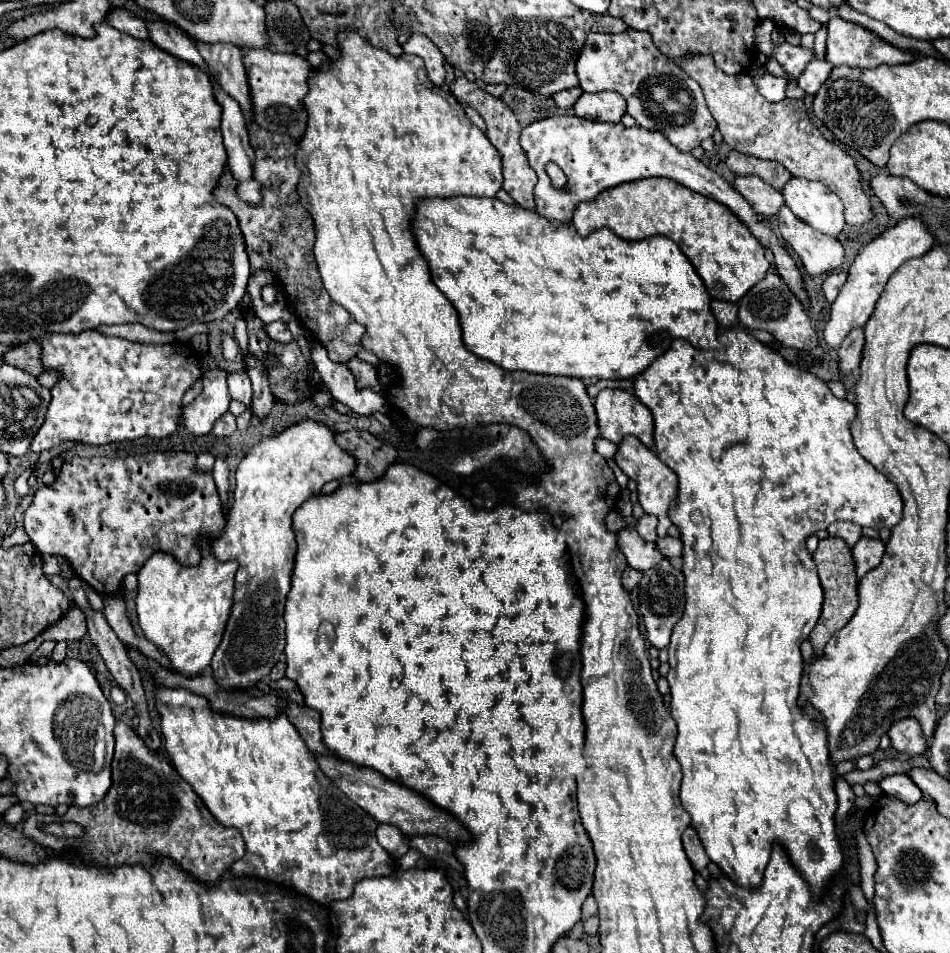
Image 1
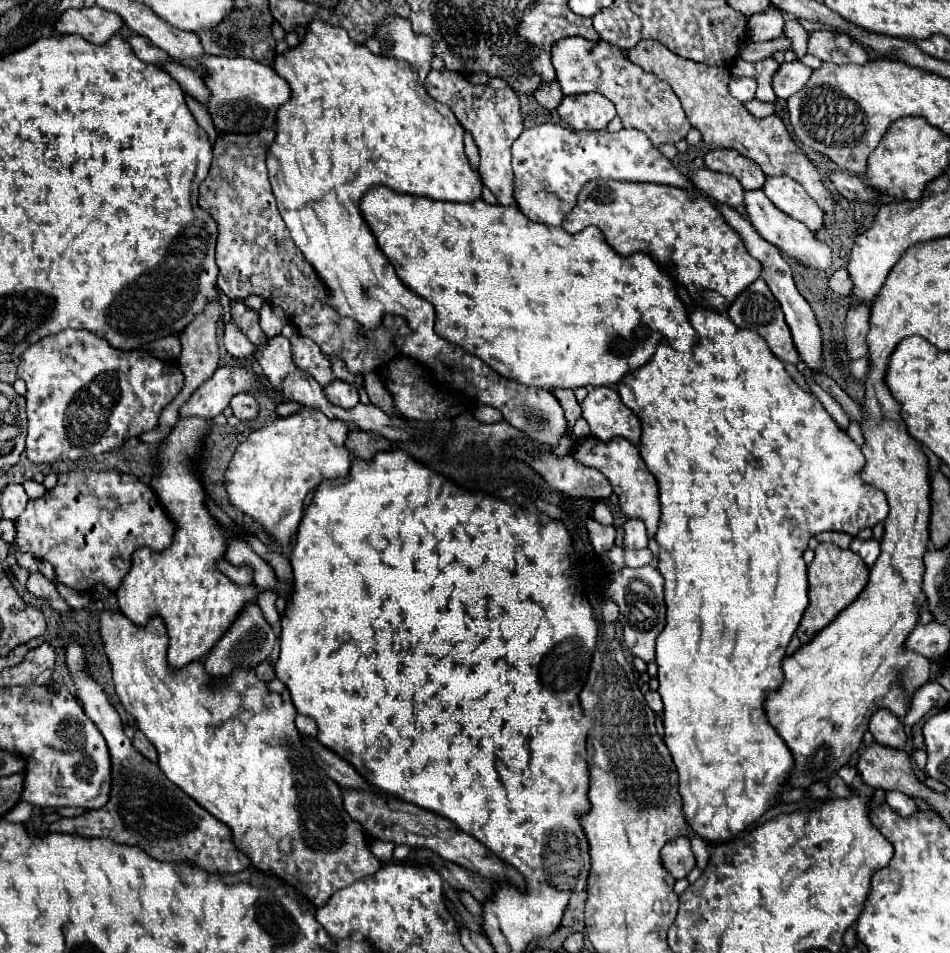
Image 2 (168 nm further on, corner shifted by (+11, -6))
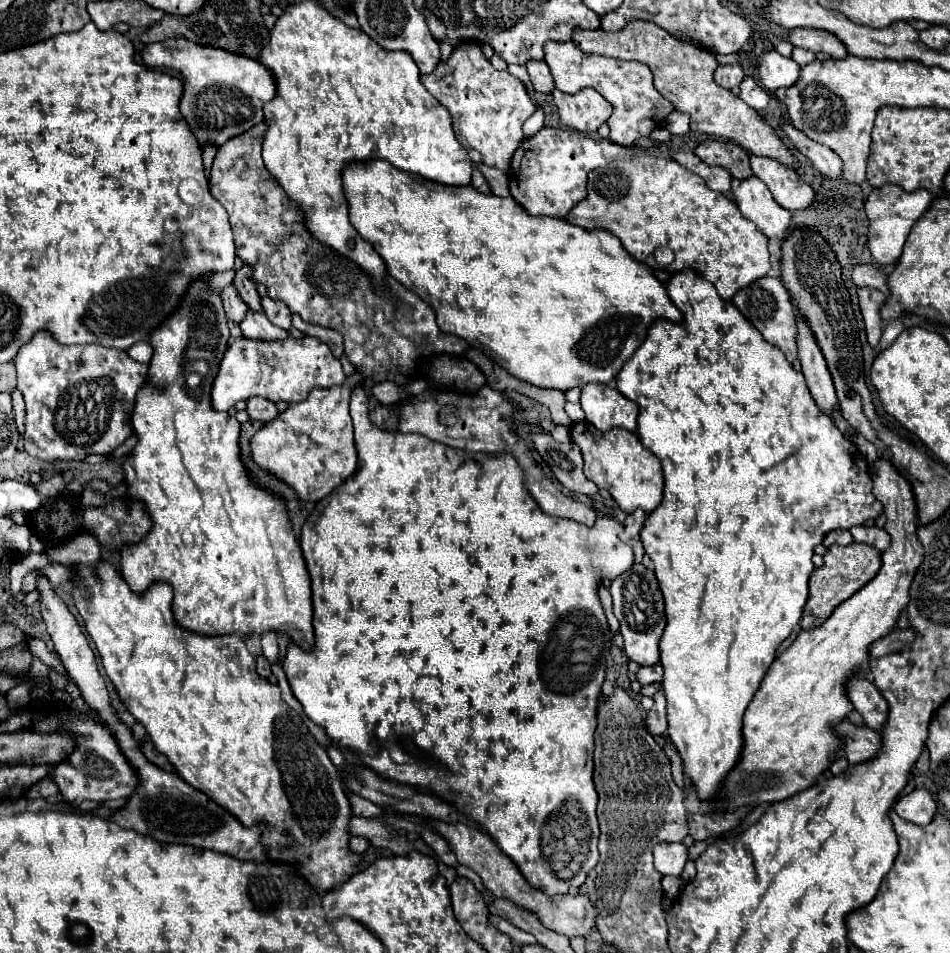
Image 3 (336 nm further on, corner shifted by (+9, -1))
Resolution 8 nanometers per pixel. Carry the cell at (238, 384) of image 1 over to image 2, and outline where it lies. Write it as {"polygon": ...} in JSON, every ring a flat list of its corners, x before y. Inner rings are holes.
{"polygon":[[236,394,230,402,230,408,234,410,234,416,238,420,250,420,258,416,258,400,252,394]]}

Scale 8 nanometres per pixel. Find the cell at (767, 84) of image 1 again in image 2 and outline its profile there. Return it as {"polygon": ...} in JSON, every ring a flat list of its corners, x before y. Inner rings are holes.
{"polygon":[[732,76,730,82,728,82,728,90,730,94,740,100,740,102,748,102,754,98,754,92,756,92,756,84,752,78,736,78]]}

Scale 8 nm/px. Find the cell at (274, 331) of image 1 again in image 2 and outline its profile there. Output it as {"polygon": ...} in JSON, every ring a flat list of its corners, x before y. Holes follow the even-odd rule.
{"polygon":[[266,302,260,308,260,326,268,338,280,334,280,330,284,328,286,322,288,322,288,318,286,318,286,314,282,314,282,310,278,310,278,306,270,306]]}

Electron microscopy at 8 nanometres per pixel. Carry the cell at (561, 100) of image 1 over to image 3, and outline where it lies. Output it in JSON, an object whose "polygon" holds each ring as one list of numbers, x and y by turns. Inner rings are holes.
{"polygon":[[528,61,526,69,528,69,528,75,530,75,536,91,548,95,548,93,552,93,556,89,552,73,550,73,550,69,548,69,548,65,544,61,538,61,538,63,536,61]]}

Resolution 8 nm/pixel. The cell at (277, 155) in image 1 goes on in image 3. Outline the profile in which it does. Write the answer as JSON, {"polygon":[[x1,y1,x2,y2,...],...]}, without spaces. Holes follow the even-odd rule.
{"polygon":[[262,121,260,125,248,129,248,133,242,133,238,137,232,137,224,145,218,147,212,171,210,171,210,193,214,199,218,199,224,209,230,215,230,225,234,231,234,243,236,243,236,255,242,259,244,265,252,267,252,279,256,283,262,283,268,289,268,295,272,299,280,299,288,305,292,313,298,313,304,323,322,325,328,329,338,331,344,337,344,353,348,361,362,373,364,379,372,379,374,383,380,381,394,381,394,383,408,383,412,377,418,379,418,359,432,357,438,353,448,355,464,355,468,349,468,343,456,335,442,333,434,321,434,313,428,303,424,303,414,293,406,291,396,279,388,277,388,287,398,295,402,303,388,303,382,301,372,293,368,277,352,265,346,257,340,257,332,249,312,241,308,231,302,225,302,213,296,209,294,201,288,201,284,189,280,189,278,181,268,175,264,163,262,163,262,139,268,125]]}

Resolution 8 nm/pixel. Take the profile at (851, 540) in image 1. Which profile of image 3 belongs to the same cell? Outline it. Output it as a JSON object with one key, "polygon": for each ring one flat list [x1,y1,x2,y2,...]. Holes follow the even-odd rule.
{"polygon":[[844,529,830,531,830,533,824,537,824,545,830,547,830,545,834,545,834,543,838,543,838,545,848,545,848,543,852,543,850,531,844,531]]}

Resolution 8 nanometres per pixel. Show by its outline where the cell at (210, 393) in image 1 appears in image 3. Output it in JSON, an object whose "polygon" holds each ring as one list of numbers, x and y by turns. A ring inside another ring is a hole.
{"polygon":[[246,337,234,341,222,357,218,375,212,383,212,409,228,411,236,401,260,395,268,401,300,403,312,389,330,389,342,385,346,375,340,361,330,353,328,345,316,337,286,341,248,341]]}

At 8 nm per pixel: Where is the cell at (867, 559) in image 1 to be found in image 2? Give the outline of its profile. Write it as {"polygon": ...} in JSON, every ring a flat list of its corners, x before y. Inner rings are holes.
{"polygon":[[856,536,856,538,852,540,852,544,850,544,850,550,856,552,856,554,866,562,868,568,872,568,874,562,876,562,876,558,880,556,880,542,874,540,874,538,862,540,862,538]]}

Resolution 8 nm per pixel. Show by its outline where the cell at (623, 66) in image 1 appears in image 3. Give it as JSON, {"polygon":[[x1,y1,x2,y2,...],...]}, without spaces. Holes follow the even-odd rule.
{"polygon":[[548,41,544,45,544,53,546,53,544,61,552,71,556,89,564,93,576,93,582,87,592,87,598,93,602,93,602,97,614,107,614,113,608,119,610,139,620,145,632,145,638,139,650,137,654,129,662,127,670,111,674,111,672,103,668,103,668,99,662,97,660,91,654,87,652,71,644,63,590,55,584,53,574,41,566,41,566,43]]}

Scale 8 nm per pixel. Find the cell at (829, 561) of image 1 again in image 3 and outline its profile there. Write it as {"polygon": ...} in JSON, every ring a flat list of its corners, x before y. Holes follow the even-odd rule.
{"polygon":[[850,543,846,547,832,545,832,547,828,547,828,551,824,553,822,559,824,559,824,565,814,569,810,575,810,595,804,605,804,613,802,613,802,623,800,623,802,629,820,627,832,615,832,611,842,601,846,601,856,591,860,591,878,573,878,569,882,565,880,551,872,549,870,545,860,545,860,543]]}

